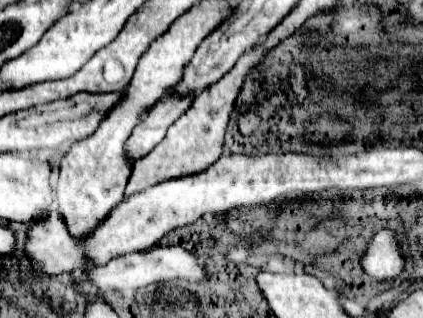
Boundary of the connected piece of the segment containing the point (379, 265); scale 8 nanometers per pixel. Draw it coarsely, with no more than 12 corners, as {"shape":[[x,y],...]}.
{"shape":[[387,228],[373,236],[361,262],[381,282],[403,272],[397,236]]}

